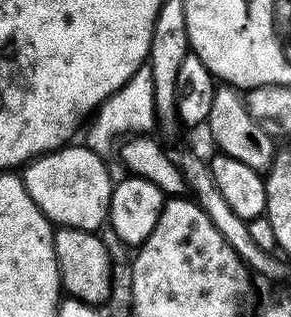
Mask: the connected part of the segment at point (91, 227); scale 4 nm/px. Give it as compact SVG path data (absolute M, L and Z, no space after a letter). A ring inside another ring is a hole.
M64 146L44 156L36 156L22 169L21 179L29 198L33 198L52 225L99 232L109 220L113 179L103 165L106 164L104 157L86 146L71 147Z

